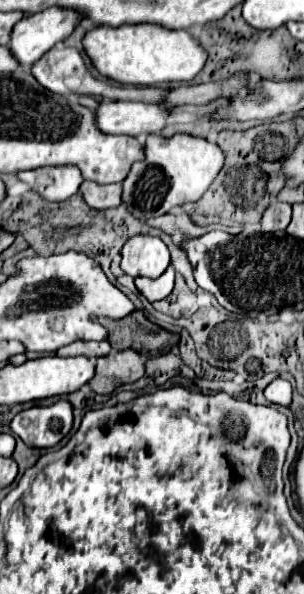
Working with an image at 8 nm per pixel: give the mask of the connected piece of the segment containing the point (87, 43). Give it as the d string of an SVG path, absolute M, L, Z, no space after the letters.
M105 24L95 26L83 36L83 48L85 48L85 54L89 56L91 64L95 66L95 70L101 76L111 78L119 84L131 84L131 86L157 86L157 84L193 80L195 74L201 72L201 68L205 66L205 60L207 60L205 50L199 48L199 42L195 42L191 38L191 34L187 34L185 30L161 28L159 24L121 24L117 28L105 26Z

